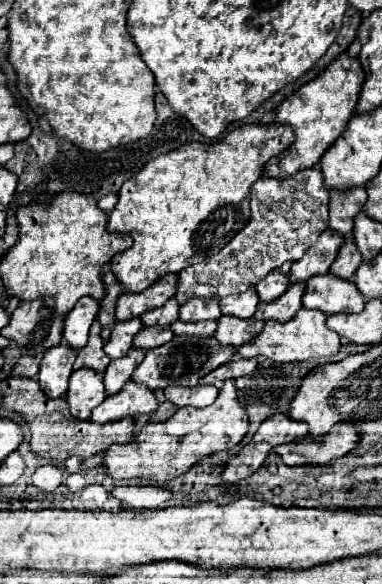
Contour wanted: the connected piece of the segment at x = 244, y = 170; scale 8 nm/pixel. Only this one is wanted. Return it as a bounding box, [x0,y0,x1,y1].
[107,124,293,292]

